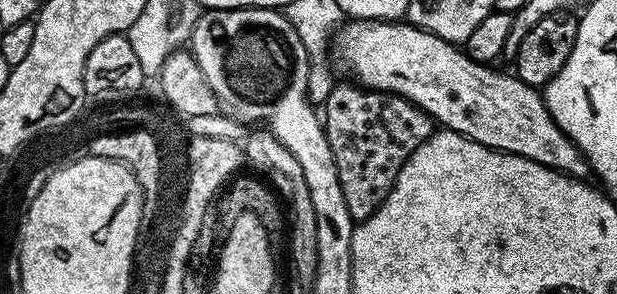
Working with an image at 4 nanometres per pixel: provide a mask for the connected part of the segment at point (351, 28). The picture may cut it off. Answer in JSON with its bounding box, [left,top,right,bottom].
[332,19,591,180]

